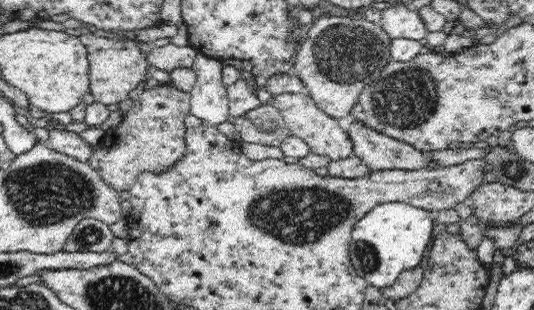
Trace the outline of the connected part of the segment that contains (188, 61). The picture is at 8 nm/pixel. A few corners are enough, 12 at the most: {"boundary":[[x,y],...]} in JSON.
{"boundary":[[152,46],[147,61],[171,72],[191,68],[197,53],[191,46]]}

